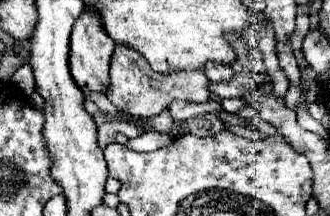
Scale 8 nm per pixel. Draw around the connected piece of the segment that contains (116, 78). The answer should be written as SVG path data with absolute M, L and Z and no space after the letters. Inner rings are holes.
M118 44L114 48L110 60L110 86L106 88L108 100L120 110L136 118L148 118L160 114L172 100L186 100L186 102L208 102L210 94L210 80L202 70L186 72L186 70L172 70L168 74L160 74L150 70L150 64L130 46Z

